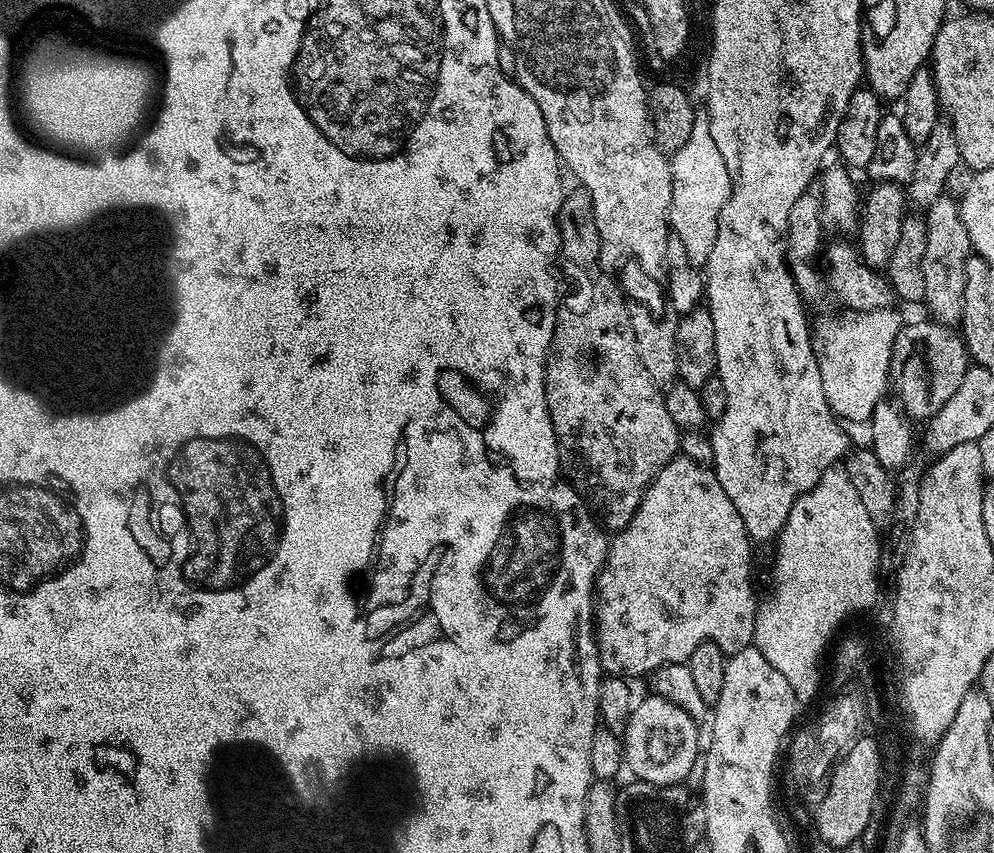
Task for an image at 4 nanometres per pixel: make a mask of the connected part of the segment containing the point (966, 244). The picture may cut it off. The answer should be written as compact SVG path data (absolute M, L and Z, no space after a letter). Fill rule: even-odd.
M945 194L926 209L926 258L922 258L922 278L926 278L926 294L923 303L931 319L937 324L956 326L962 318L962 306L966 294L966 262L974 254L970 234L962 226L960 201Z

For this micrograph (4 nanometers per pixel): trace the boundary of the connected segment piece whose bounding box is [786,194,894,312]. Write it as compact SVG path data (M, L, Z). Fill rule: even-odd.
M805 194L799 196L796 205L790 210L786 229L786 263L796 280L796 288L805 301L816 300L828 287L828 292L841 304L856 312L874 312L885 309L893 297L892 285L877 269L870 268L858 258L855 247L848 244L832 244L828 248L828 273L823 276L812 263L820 252L820 243L824 240L826 225L822 219L819 195Z

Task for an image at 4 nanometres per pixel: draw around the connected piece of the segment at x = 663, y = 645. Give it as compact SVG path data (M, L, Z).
M683 454L676 455L661 472L648 483L647 490L640 500L638 510L634 518L624 528L619 529L611 537L608 545L608 558L604 561L604 567L596 575L594 585L594 621L596 620L596 648L600 651L599 667L609 677L633 678L632 676L644 676L656 671L667 664L683 664L698 650L702 642L709 640L718 645L726 654L731 654L749 647L756 639L756 613L758 611L758 599L752 593L752 548L754 542L748 536L746 526L738 510L734 510L734 502L726 498L726 490L722 490L722 482L716 480L715 471L707 464L699 464Z

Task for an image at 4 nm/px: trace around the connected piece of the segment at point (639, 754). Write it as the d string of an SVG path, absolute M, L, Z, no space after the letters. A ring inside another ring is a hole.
M648 694L644 701L641 699L633 708L622 733L627 771L632 771L637 781L646 784L663 786L687 781L692 767L695 764L697 767L702 752L700 732L701 725L696 724L686 710L674 706L674 702L666 702L666 698Z

